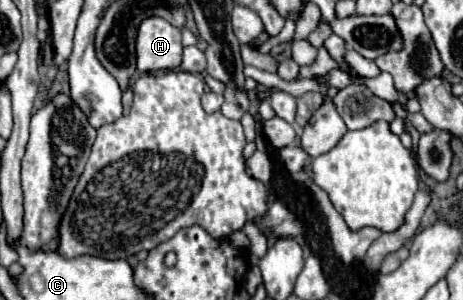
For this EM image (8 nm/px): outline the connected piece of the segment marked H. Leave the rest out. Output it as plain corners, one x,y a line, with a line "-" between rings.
162,17
144,19
136,39
138,71
166,71
182,63
182,33

